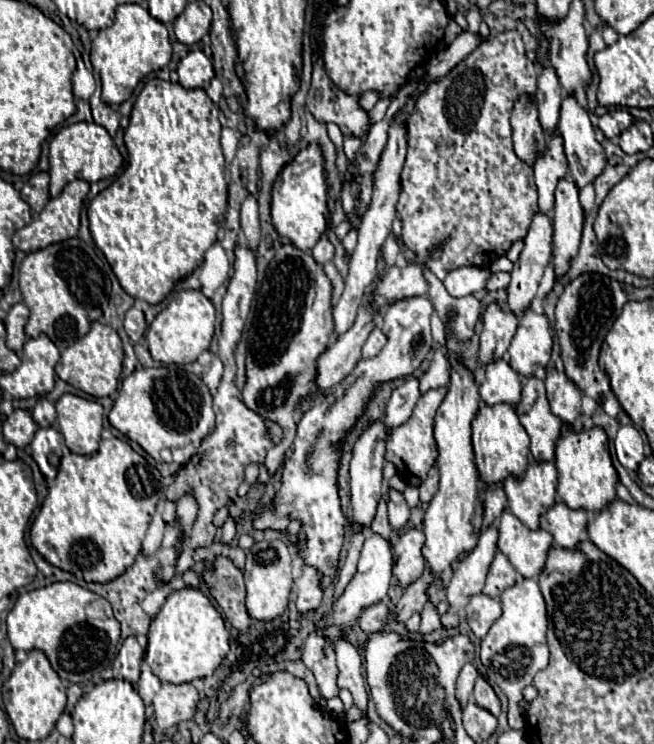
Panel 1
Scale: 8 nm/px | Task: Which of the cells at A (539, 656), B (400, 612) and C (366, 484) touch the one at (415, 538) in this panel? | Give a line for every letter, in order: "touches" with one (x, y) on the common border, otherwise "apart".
A: apart
B: touches (415, 580)
C: apart

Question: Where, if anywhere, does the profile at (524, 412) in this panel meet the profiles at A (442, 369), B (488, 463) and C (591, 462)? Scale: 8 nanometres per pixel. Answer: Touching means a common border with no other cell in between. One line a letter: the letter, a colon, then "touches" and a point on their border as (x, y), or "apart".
A: apart
B: touches (524, 430)
C: touches (556, 441)

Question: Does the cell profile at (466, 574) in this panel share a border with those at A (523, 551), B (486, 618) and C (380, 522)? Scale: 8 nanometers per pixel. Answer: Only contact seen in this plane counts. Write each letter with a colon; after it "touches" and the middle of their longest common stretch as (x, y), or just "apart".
A: touches (497, 539)
B: touches (468, 602)
C: apart

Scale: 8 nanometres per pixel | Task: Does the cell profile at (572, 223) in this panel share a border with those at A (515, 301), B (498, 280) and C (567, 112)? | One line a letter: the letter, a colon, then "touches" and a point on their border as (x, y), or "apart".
A: touches (552, 234)
B: apart
C: touches (573, 180)

